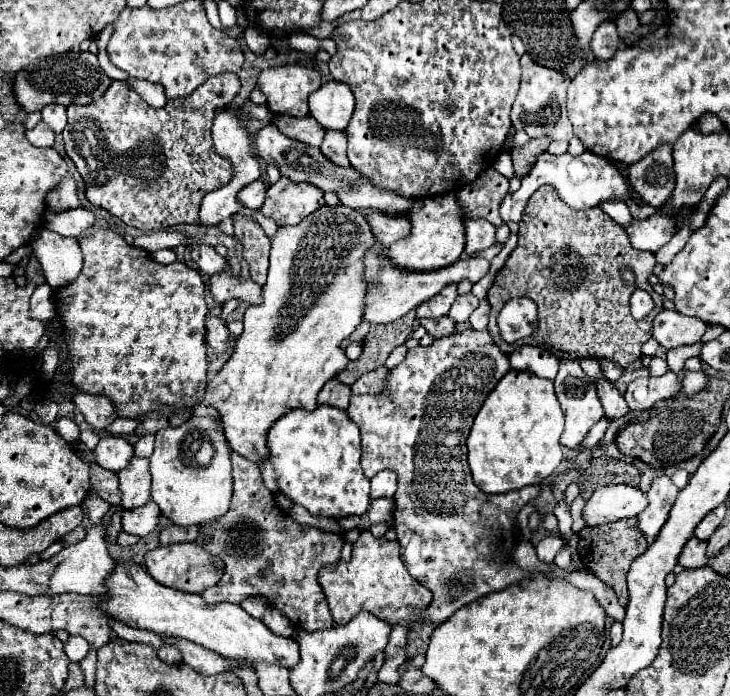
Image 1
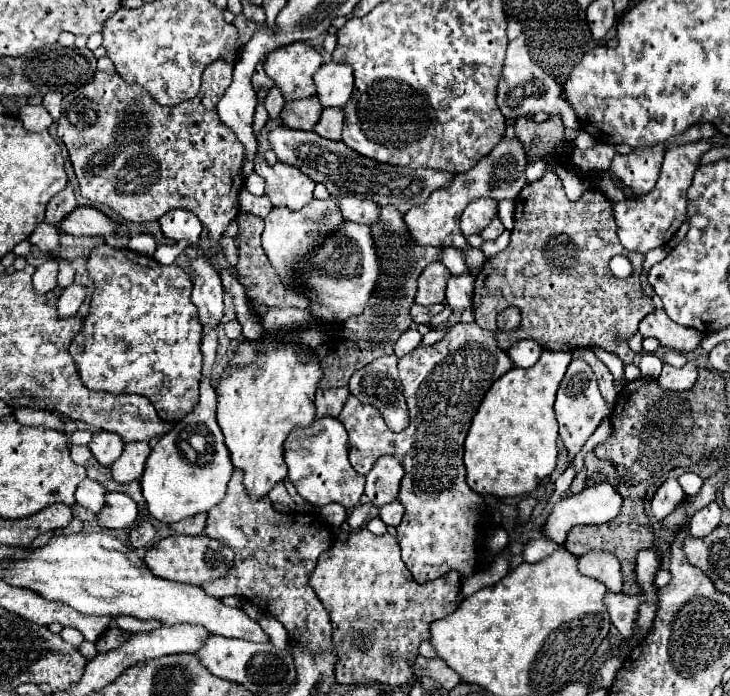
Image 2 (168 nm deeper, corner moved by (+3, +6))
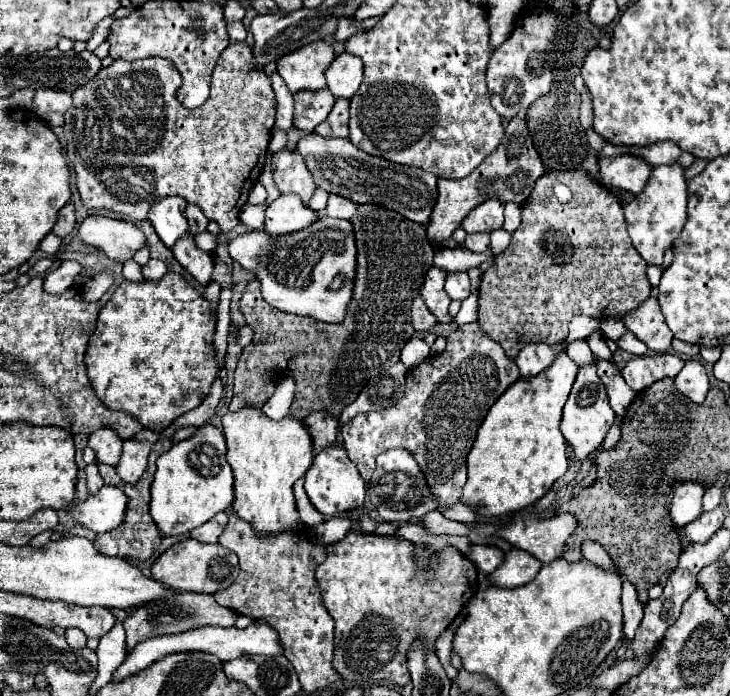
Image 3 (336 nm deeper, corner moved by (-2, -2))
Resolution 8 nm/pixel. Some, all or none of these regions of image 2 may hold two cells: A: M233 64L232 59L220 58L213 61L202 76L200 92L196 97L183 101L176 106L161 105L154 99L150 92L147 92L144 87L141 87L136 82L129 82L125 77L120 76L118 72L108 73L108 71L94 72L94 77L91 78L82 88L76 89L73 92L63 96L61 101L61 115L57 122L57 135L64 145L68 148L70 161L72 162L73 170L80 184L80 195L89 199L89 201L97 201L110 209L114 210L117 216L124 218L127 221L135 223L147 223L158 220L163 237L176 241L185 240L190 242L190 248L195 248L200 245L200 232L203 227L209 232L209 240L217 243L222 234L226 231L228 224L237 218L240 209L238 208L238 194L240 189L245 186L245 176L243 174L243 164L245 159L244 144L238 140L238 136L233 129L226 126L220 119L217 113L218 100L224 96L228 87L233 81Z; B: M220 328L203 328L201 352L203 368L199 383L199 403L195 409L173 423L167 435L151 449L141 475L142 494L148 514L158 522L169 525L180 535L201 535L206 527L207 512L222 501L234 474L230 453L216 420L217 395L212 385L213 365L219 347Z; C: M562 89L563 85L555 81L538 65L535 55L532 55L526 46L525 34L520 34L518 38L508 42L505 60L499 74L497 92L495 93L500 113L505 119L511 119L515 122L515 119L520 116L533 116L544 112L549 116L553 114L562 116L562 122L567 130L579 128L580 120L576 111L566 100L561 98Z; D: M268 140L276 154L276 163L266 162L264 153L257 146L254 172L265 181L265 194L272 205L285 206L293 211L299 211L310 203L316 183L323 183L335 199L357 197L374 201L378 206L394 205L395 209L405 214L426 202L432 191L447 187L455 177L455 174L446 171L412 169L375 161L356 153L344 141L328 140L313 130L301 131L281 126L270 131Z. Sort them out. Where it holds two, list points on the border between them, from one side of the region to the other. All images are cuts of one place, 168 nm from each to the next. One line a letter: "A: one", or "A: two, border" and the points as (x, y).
A: two, border (156, 219), (172, 208), (183, 207), (187, 208), (203, 226)
B: two, border (206, 512), (197, 512), (192, 516), (177, 520), (169, 525)
C: one
D: two, border (277, 160), (279, 159), (296, 166), (315, 183)

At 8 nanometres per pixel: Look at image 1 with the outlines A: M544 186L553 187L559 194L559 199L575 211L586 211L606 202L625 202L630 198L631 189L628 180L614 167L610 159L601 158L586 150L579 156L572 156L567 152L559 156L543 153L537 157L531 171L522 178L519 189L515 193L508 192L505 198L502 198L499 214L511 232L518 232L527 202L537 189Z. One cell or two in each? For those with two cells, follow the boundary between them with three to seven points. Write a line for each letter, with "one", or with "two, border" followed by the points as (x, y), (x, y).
A: one

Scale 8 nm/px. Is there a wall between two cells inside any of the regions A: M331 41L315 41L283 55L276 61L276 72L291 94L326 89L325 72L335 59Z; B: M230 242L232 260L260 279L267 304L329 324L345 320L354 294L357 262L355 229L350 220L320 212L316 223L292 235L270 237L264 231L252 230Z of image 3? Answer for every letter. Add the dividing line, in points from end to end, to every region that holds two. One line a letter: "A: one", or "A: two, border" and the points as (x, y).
A: one
B: one

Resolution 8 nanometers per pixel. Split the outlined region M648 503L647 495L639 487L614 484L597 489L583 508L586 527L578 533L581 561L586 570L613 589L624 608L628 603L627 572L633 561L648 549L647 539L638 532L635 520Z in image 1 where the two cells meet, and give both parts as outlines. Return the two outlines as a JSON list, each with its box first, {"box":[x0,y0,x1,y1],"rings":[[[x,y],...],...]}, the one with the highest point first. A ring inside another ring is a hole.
[{"box":[583,484,648,528],"rings":[[[624,484],[603,486],[597,489],[583,508],[583,517],[589,528],[611,524],[625,518],[636,518],[648,507],[647,495]]]},{"box":[579,518,648,608],"rings":[[[625,518],[611,524],[597,527],[583,527],[579,531],[579,555],[584,568],[590,570],[603,583],[609,585],[615,593],[621,606],[626,608],[628,603],[627,572],[633,561],[648,549],[647,539],[638,532],[636,520]]]}]

